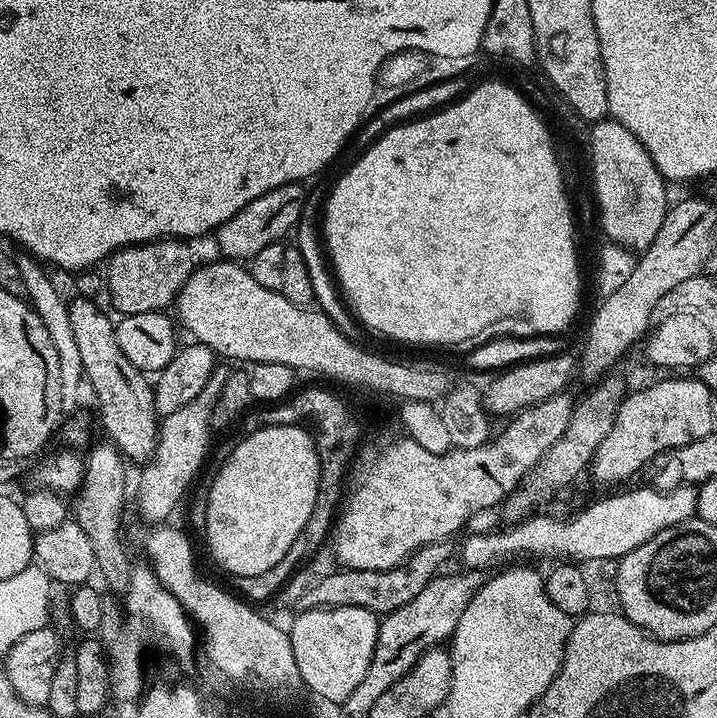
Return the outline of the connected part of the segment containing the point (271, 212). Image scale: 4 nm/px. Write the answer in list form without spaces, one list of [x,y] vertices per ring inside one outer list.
[[[300,182],[278,186],[262,194],[262,198],[254,198],[254,202],[238,210],[238,214],[222,222],[222,226],[214,233],[216,244],[220,247],[219,255],[233,262],[247,262],[265,246],[281,243],[285,239],[283,236],[288,231],[289,235],[299,225],[300,218],[306,211],[304,187],[305,185]]]

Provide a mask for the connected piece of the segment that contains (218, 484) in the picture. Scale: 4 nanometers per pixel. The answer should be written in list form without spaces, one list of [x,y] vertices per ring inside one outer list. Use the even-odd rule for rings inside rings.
[[[270,425],[260,429],[256,433],[250,433],[243,438],[237,439],[234,452],[228,458],[218,464],[216,477],[208,488],[208,505],[204,508],[204,536],[208,539],[208,552],[232,575],[232,578],[253,576],[254,574],[266,574],[270,566],[278,566],[282,558],[294,546],[294,542],[308,524],[311,512],[314,510],[315,499],[320,493],[320,455],[316,452],[316,444],[312,440],[312,433],[297,425]]]

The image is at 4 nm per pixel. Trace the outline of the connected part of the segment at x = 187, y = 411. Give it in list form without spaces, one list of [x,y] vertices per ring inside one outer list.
[[[224,366],[217,368],[210,374],[210,382],[206,382],[204,389],[199,392],[182,410],[174,410],[174,414],[163,417],[159,421],[160,439],[156,441],[156,452],[152,459],[143,465],[144,473],[140,476],[140,485],[134,488],[134,504],[140,507],[140,516],[152,526],[160,526],[176,512],[176,507],[184,500],[188,487],[196,480],[204,459],[209,458],[213,447],[212,411],[214,402],[222,394],[222,386],[226,386],[229,369]]]

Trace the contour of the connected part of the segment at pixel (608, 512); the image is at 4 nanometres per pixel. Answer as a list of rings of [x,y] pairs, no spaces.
[[[651,486],[644,488],[632,488],[629,492],[616,490],[613,496],[605,500],[596,500],[589,508],[572,516],[569,520],[563,520],[560,516],[540,516],[544,514],[533,514],[527,520],[507,527],[506,532],[488,532],[485,536],[468,536],[464,545],[459,545],[458,556],[464,559],[463,567],[468,570],[488,570],[491,564],[504,560],[507,556],[549,556],[552,562],[567,558],[572,562],[585,562],[584,560],[612,560],[619,561],[620,557],[630,554],[642,542],[650,542],[654,534],[666,530],[670,526],[678,526],[682,522],[693,519],[696,516],[696,494],[697,489],[692,486],[675,488],[659,492]]]

